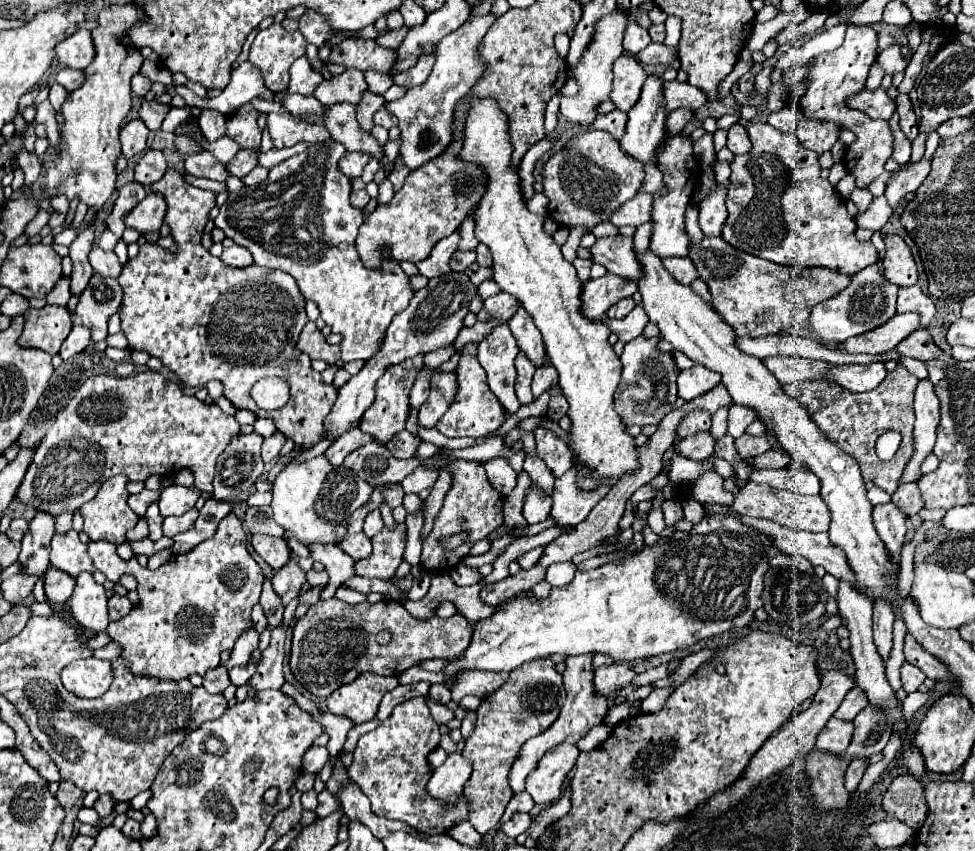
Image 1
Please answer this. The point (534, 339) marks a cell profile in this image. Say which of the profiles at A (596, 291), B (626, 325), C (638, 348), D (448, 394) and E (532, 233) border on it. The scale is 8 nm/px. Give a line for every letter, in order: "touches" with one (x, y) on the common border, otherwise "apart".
A: apart
B: apart
C: apart
D: apart
E: touches (536, 326)

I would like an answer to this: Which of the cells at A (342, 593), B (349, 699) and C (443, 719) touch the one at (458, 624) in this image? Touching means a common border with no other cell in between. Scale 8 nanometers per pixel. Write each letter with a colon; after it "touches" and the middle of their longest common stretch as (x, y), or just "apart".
A: touches (347, 601)
B: touches (358, 675)
C: apart

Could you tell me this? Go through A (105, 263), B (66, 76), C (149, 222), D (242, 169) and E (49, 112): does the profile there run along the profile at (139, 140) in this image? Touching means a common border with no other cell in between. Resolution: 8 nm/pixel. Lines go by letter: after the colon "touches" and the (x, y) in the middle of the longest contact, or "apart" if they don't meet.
A: apart
B: apart
C: apart
D: apart
E: apart

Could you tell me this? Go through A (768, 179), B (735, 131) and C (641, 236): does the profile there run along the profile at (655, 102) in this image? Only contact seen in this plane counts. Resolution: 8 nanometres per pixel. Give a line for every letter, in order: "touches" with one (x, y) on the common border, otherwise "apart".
A: apart
B: apart
C: apart

